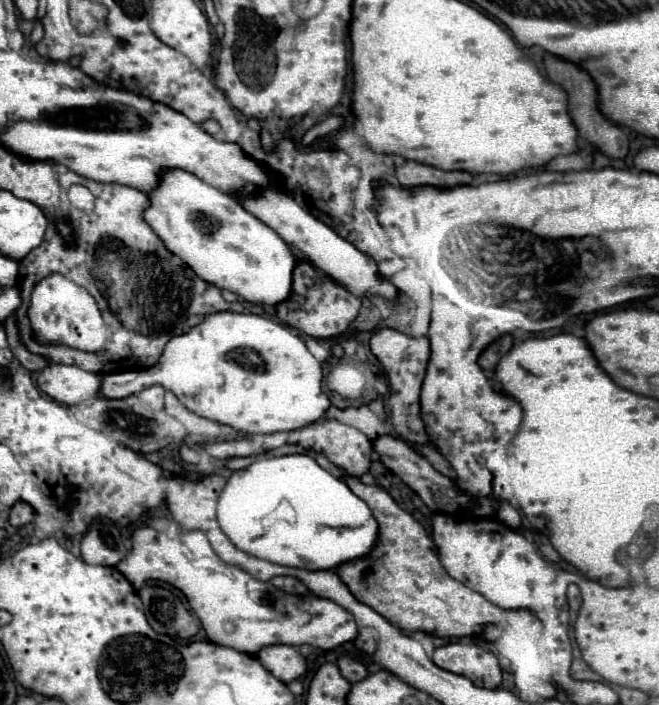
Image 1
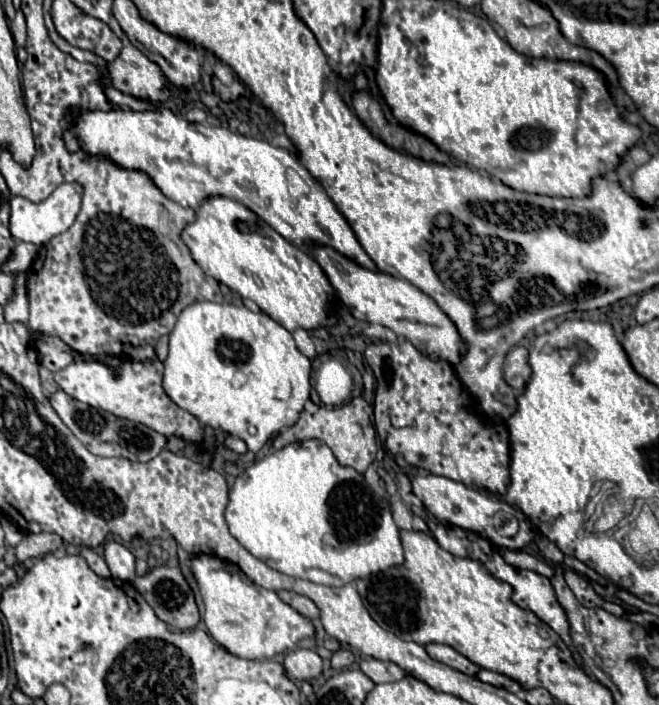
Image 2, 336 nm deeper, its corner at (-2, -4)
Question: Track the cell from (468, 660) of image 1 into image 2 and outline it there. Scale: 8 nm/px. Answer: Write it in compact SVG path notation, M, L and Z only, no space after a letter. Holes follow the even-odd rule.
M426 644L426 652L434 660L438 660L438 662L442 662L442 664L446 664L446 666L462 672L462 674L476 676L476 672L480 670L476 664L472 664L468 658L464 658L462 654L458 654L454 648L450 648L446 644Z

